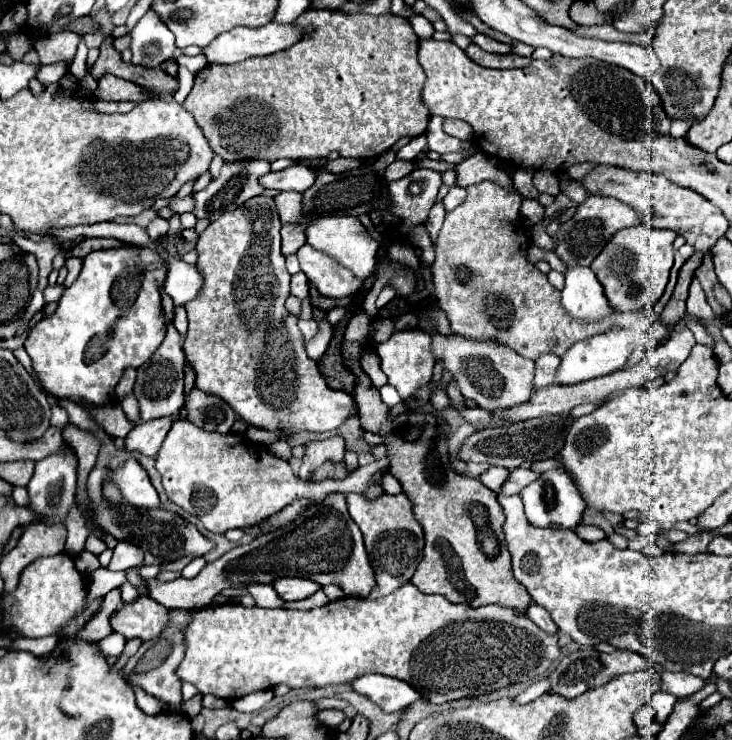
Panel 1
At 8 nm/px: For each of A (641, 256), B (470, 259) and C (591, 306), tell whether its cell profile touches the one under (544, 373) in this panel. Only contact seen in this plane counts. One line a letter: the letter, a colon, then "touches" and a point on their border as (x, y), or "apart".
A: apart
B: touches (547, 352)
C: apart

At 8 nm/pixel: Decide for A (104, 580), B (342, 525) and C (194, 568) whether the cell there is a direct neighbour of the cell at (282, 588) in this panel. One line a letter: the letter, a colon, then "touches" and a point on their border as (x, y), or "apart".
A: apart
B: touches (300, 577)
C: apart

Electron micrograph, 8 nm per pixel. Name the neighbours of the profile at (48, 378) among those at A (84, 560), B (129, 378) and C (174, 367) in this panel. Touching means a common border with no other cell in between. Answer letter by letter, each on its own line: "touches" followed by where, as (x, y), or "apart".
A: apart
B: touches (119, 380)
C: touches (158, 346)

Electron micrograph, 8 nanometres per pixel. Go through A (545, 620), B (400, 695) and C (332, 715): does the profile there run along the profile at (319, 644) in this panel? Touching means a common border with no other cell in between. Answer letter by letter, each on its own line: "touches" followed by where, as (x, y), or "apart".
A: touches (540, 627)
B: touches (392, 677)
C: apart

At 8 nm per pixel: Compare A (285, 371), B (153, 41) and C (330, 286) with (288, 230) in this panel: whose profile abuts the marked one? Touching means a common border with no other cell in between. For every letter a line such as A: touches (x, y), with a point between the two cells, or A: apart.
A: touches (280, 241)
B: apart
C: touches (300, 247)

